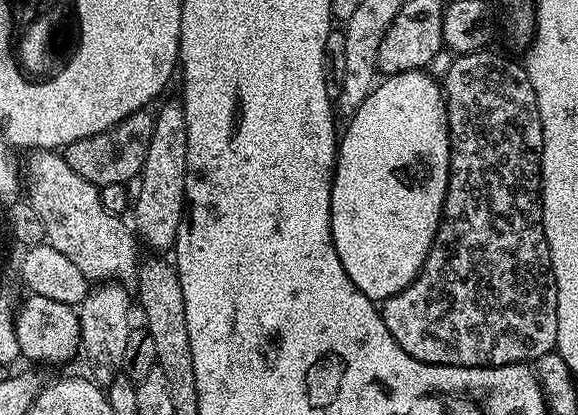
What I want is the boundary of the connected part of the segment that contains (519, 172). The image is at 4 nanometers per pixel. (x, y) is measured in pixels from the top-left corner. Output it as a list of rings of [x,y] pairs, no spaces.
[[[493,50],[466,52],[455,57],[453,65],[442,79],[444,105],[448,111],[448,137],[450,138],[450,174],[448,189],[444,199],[444,214],[436,231],[434,242],[428,251],[428,257],[420,272],[398,294],[383,301],[380,317],[386,322],[386,330],[394,334],[394,342],[418,358],[418,362],[427,364],[445,364],[459,368],[493,368],[507,364],[534,362],[542,354],[553,351],[558,338],[558,290],[554,270],[550,262],[550,250],[544,237],[541,212],[540,159],[542,158],[542,122],[538,114],[538,102],[534,86],[528,77],[528,69],[523,63],[515,64]]]

